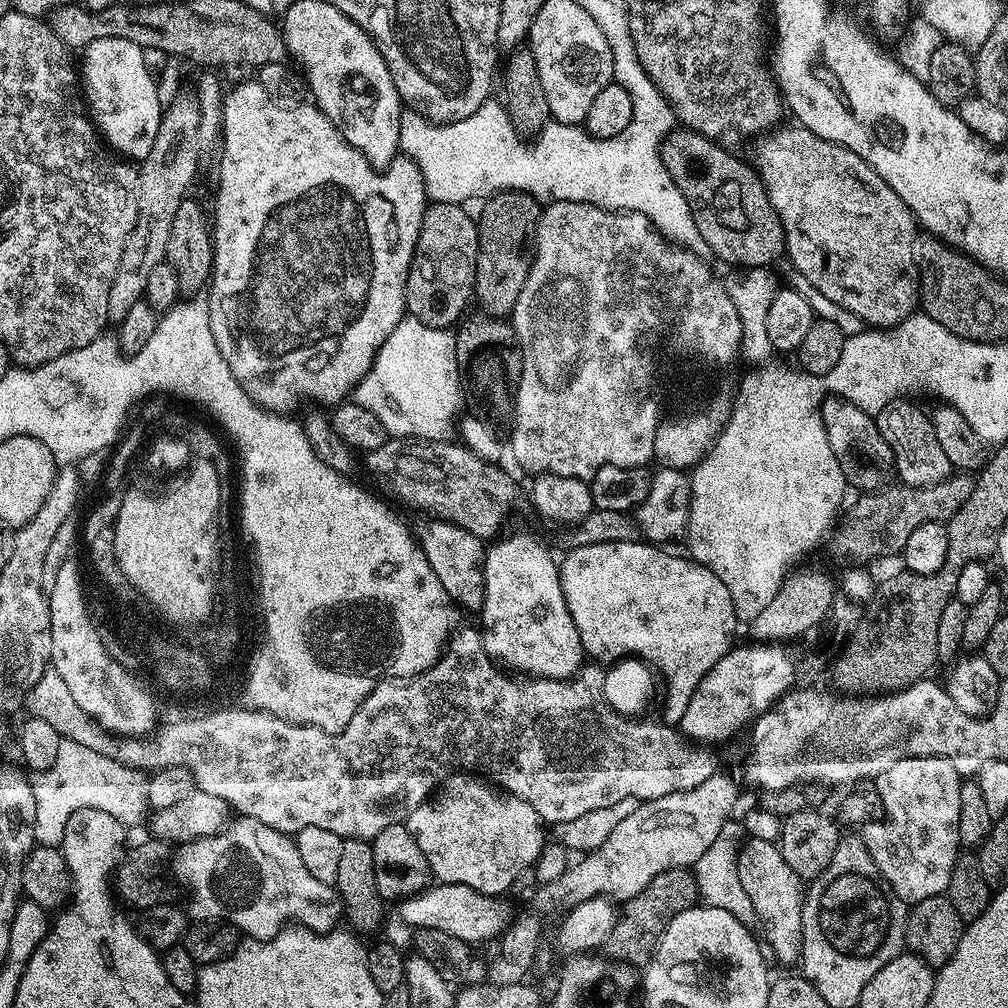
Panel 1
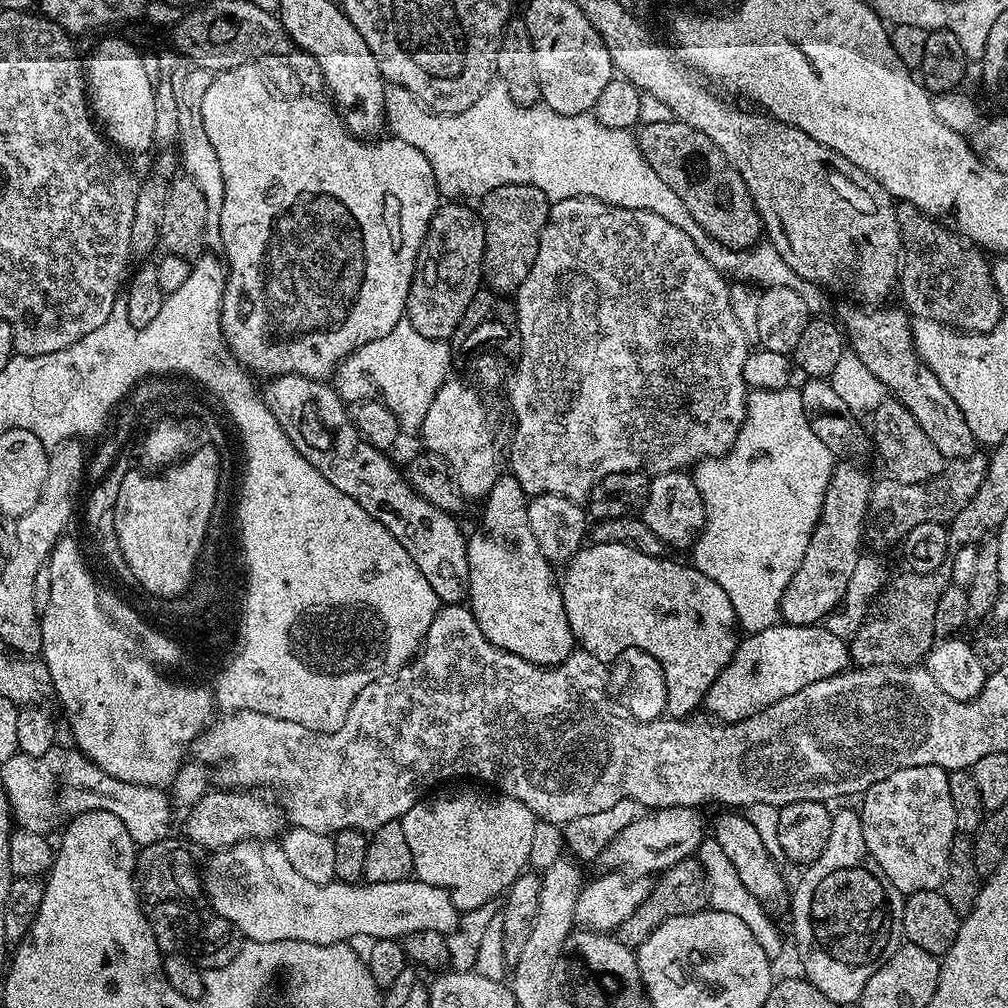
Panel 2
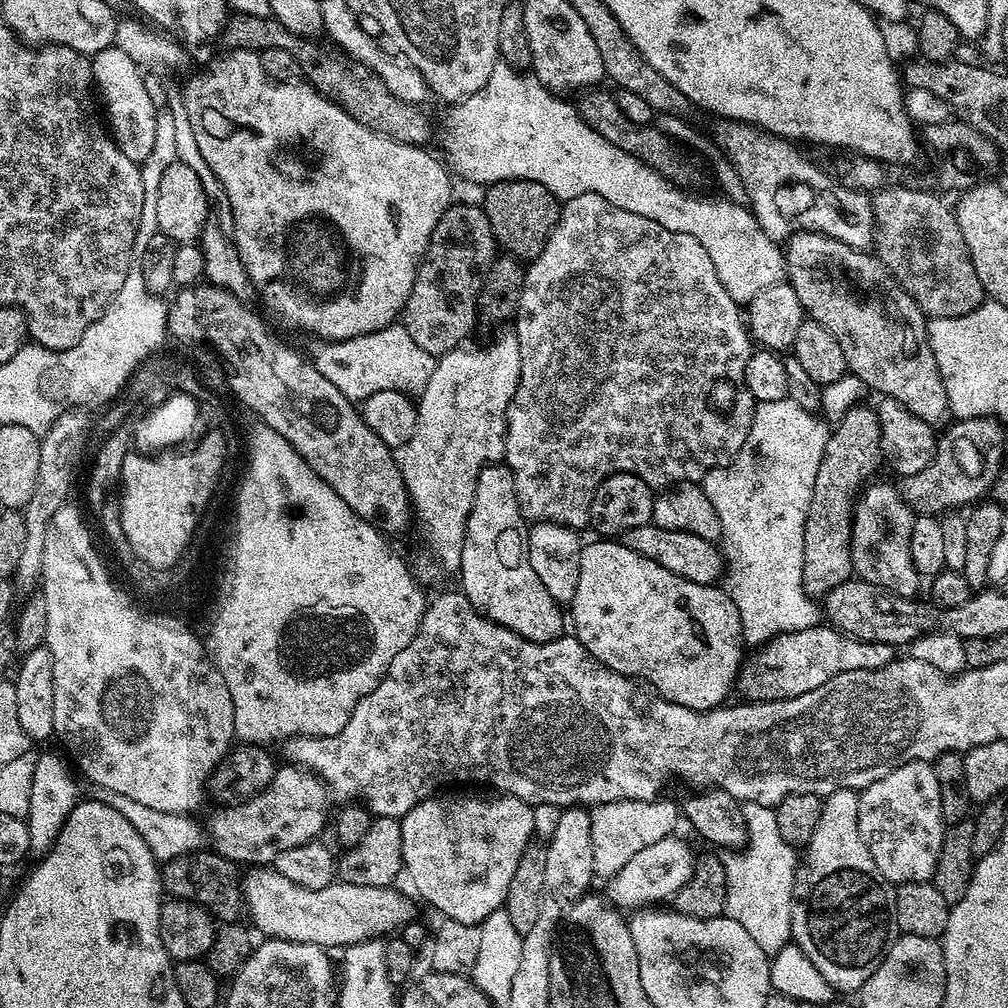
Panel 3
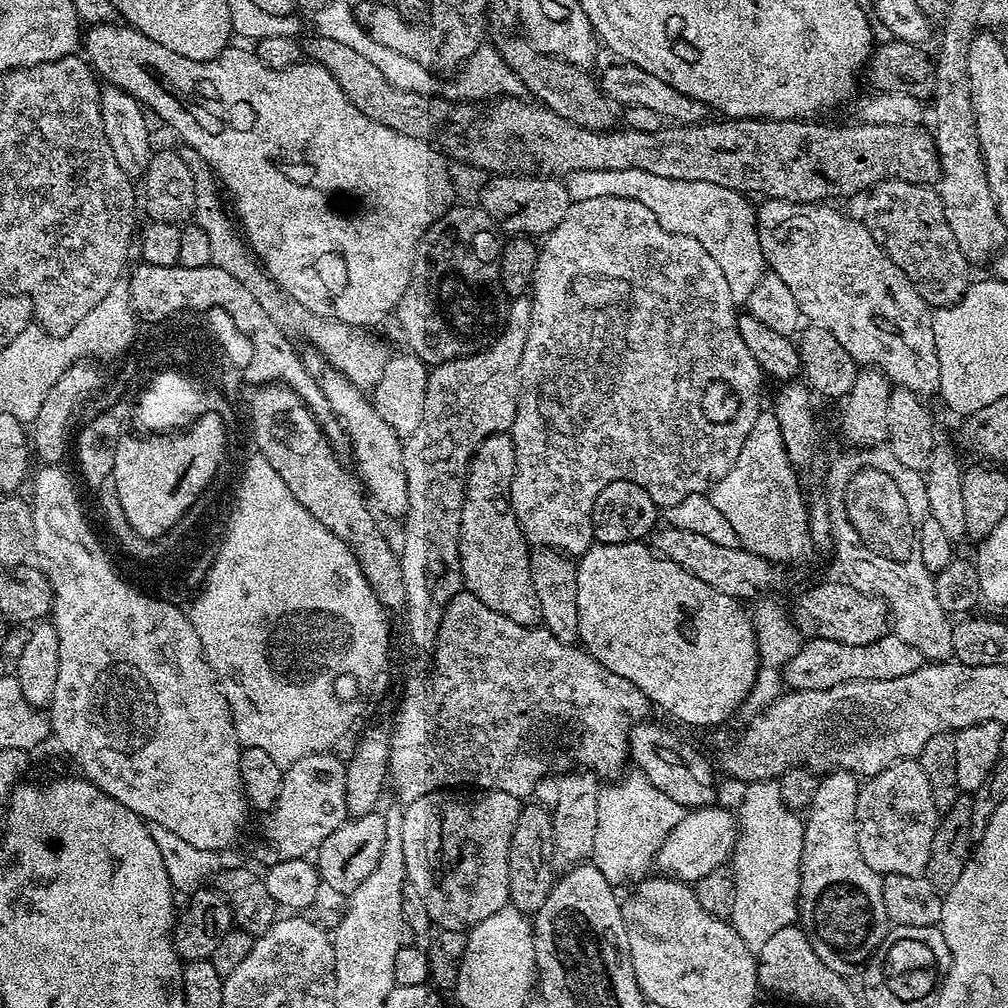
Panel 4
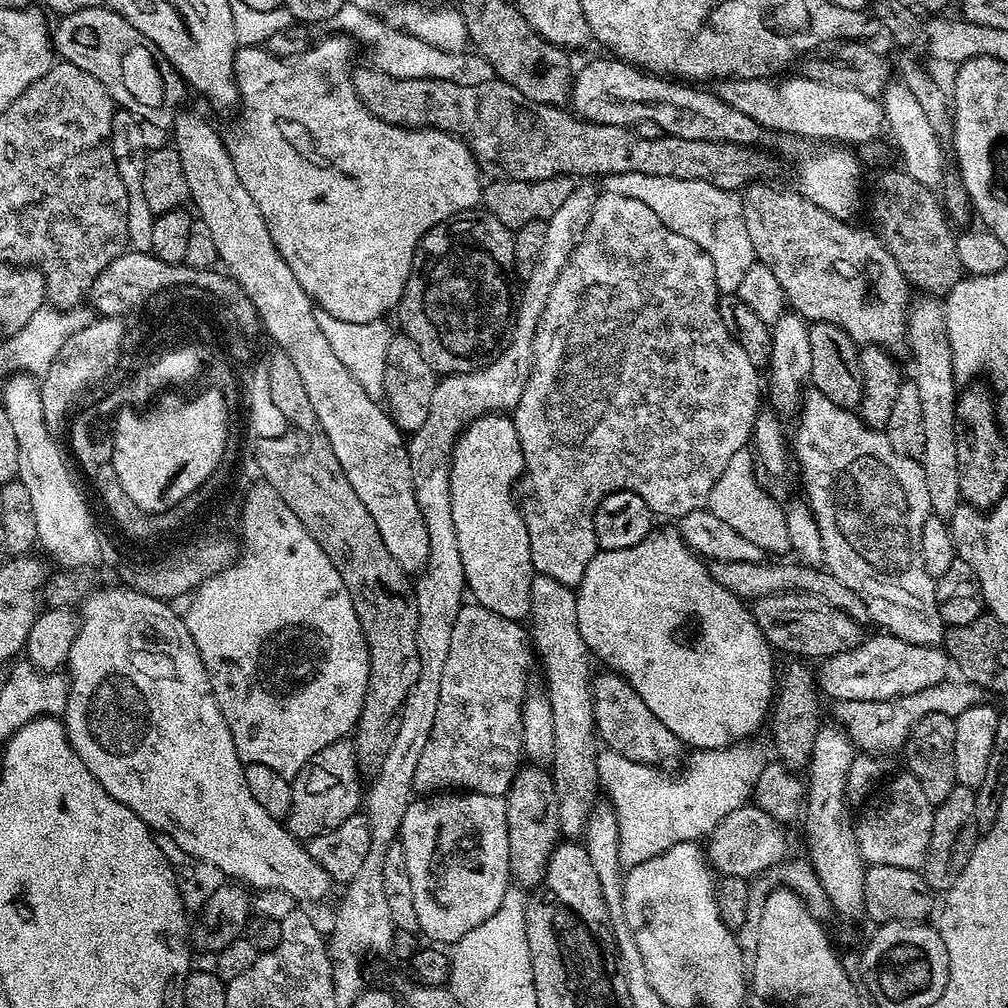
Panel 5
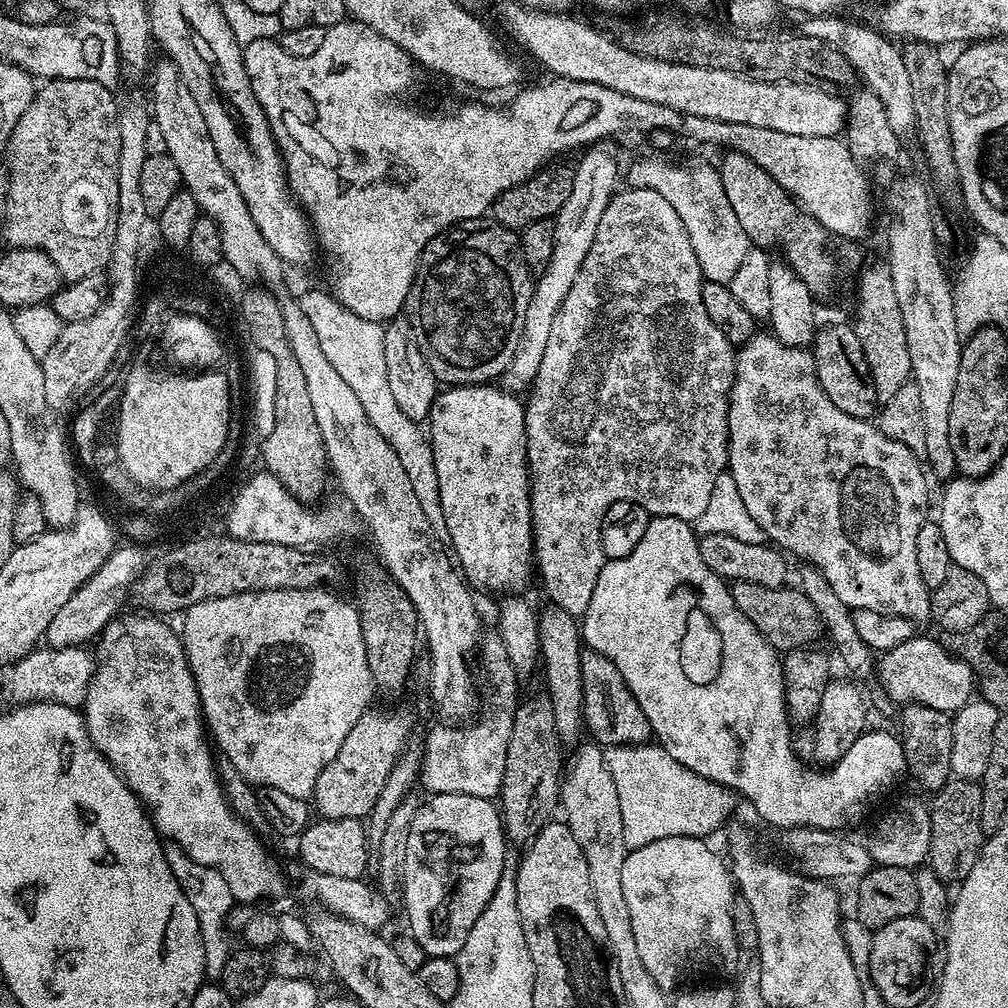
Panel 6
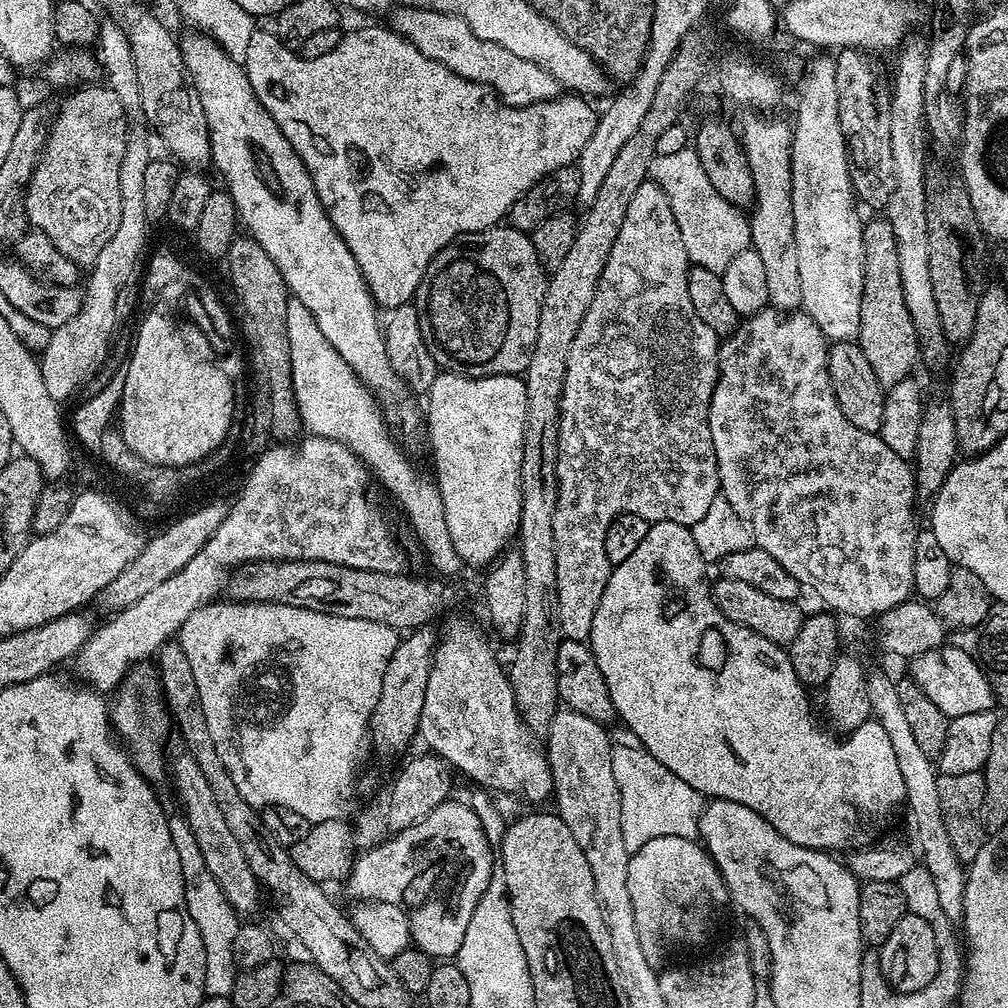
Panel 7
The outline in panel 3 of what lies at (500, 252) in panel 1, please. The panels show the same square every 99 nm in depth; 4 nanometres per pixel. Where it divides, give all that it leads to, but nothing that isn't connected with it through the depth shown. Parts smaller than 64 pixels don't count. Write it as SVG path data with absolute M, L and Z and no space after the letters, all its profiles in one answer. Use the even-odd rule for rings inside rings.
M499 180L496 184L487 185L483 192L482 207L497 245L507 255L516 256L519 260L536 260L546 246L548 236L560 221L561 201L550 194L546 186L529 180Z

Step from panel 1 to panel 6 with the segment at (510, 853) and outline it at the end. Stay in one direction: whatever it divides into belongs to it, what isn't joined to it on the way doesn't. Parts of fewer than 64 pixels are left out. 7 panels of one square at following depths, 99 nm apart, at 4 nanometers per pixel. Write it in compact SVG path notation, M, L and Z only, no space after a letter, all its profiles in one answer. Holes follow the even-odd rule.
M470 794L429 795L416 812L410 826L409 841L414 842L414 851L404 863L404 898L402 908L408 911L408 920L413 924L414 935L425 957L450 956L462 950L471 927L486 910L487 903L498 886L502 874L506 835L502 813L492 800L474 798Z

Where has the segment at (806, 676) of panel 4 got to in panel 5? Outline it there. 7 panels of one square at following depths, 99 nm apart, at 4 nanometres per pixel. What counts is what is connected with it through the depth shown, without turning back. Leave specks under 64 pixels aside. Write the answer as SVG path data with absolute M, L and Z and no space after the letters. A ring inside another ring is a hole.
M876 634L861 639L856 648L829 656L819 665L818 688L832 702L842 700L894 700L949 679L950 661L943 647L922 646L897 636Z

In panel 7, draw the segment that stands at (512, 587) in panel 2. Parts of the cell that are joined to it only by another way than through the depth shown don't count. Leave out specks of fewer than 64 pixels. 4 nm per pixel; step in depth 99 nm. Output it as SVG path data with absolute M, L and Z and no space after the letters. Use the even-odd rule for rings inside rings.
M437 371L430 390L426 393L428 400L428 444L432 447L432 464L436 467L434 483L440 491L442 506L446 510L446 527L450 530L450 538L454 542L454 550L458 550L461 561L472 568L483 569L500 559L509 547L508 540L515 541L520 530L522 514L522 446L526 430L526 386L520 376L463 376L457 372Z

